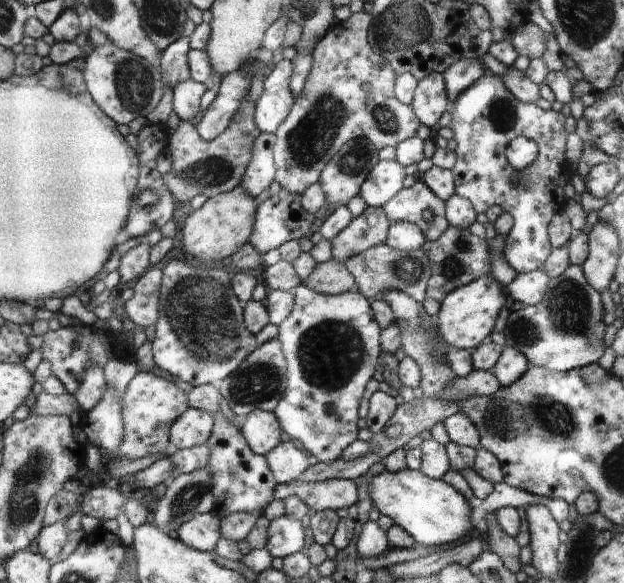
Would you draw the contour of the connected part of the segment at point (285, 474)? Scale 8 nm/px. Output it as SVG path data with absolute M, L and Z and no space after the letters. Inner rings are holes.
M281 442L264 457L277 484L296 481L309 467L304 451L295 442Z

